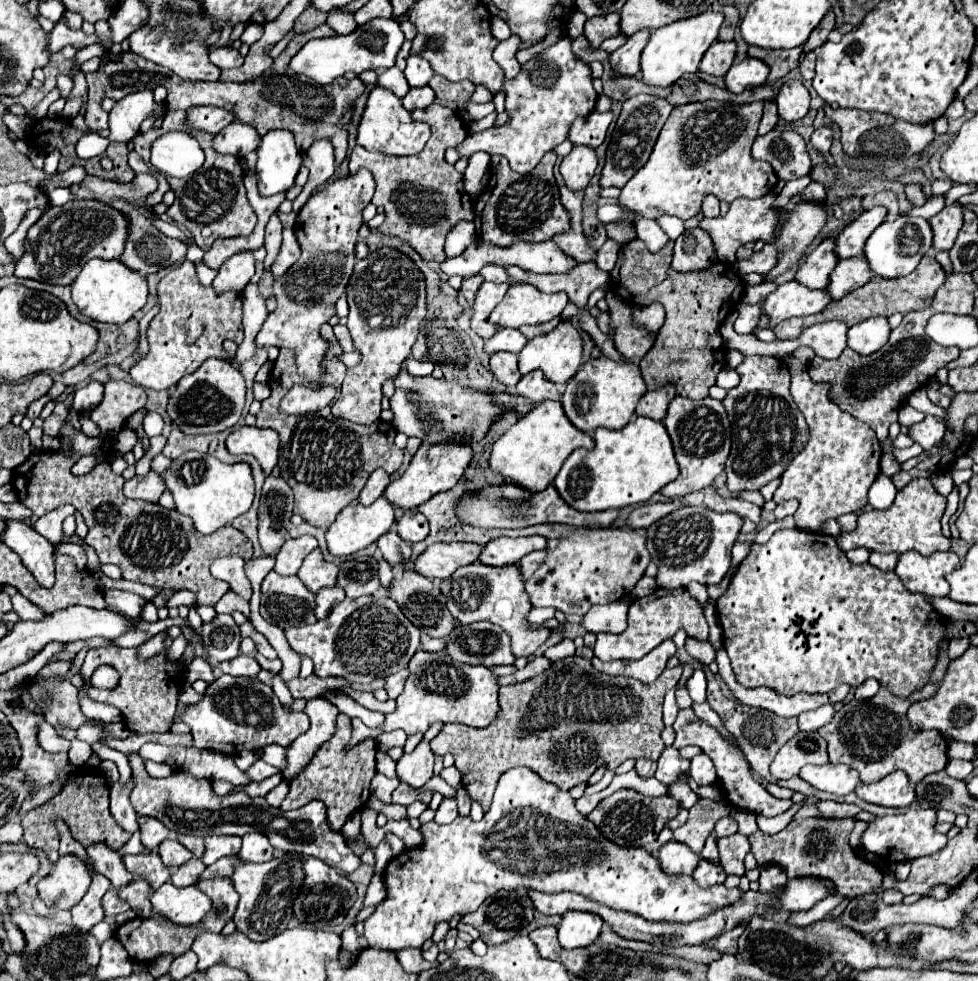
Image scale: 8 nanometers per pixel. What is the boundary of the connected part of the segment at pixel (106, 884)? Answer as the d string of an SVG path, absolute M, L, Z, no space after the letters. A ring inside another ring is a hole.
M95 872L95 880L91 882L87 894L79 902L79 906L71 910L71 920L77 928L93 928L97 922L103 920L105 914L101 908L101 898L107 890L111 890L111 882L103 874Z

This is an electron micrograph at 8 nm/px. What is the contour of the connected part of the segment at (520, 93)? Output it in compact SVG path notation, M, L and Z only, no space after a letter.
M561 38L557 44L545 48L539 56L521 64L521 72L513 80L505 80L503 92L505 112L509 116L507 124L469 134L457 146L457 150L461 156L471 156L475 152L505 156L509 166L519 174L531 172L545 152L553 150L567 138L571 120L577 116L587 116L591 110L595 110L597 102L589 66L571 52L571 38Z

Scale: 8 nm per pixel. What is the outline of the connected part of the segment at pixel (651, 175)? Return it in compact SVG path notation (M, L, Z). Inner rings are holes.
M711 100L675 106L659 132L647 164L623 186L619 194L623 216L617 222L633 226L637 218L657 220L665 214L689 220L699 214L707 194L725 202L769 194L777 184L777 176L771 164L751 156L761 116L763 102L729 104L721 112L711 112Z

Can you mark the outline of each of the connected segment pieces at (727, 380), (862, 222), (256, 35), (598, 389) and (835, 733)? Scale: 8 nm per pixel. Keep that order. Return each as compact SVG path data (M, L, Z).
M724 366L723 370L719 372L716 379L716 384L725 390L736 387L740 382L740 377L735 369L731 369L728 366Z
M875 206L861 216L857 216L839 236L835 236L835 254L841 258L859 258L863 256L863 244L873 234L873 230L885 220L887 210Z
M247 24L247 28L245 28L245 32L241 34L241 42L245 42L245 44L253 44L253 42L257 42L259 38L263 36L263 26L259 26L259 24Z
M601 356L597 360L585 362L585 366L567 382L561 404L575 428L593 434L597 428L609 428L609 430L623 428L631 420L635 406L645 392L647 386L641 378L637 364L617 364Z
M927 684L923 686L923 690L917 690L909 698L901 700L893 696L889 690L881 688L873 698L865 702L845 702L843 708L835 712L831 724L819 730L819 734L827 740L829 746L829 762L847 764L855 768L863 784L879 782L893 770L903 770L909 776L909 780L917 784L919 780L923 780L923 776L943 770L947 766L947 740L939 732L913 734L905 718L905 710L913 702L933 696L935 690L935 684Z

